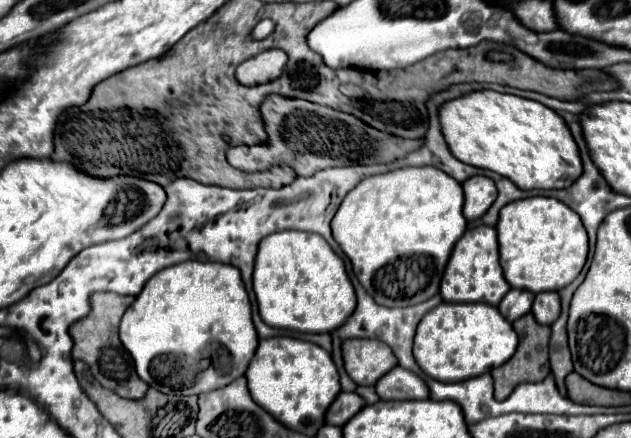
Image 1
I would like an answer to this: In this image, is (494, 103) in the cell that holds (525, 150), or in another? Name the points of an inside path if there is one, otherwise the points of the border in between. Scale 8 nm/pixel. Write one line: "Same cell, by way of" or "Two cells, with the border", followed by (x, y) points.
Same cell, by way of (496, 111)

